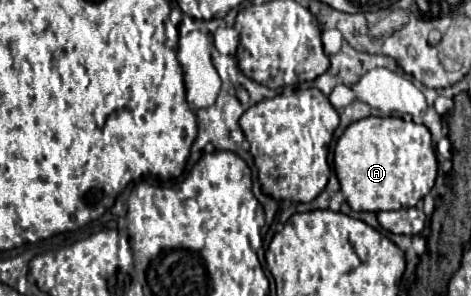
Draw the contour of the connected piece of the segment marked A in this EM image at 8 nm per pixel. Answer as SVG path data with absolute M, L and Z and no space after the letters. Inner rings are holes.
M366 117L366 119L360 119L360 121L352 123L342 133L342 137L338 139L336 149L334 149L334 171L336 171L336 177L340 181L340 191L342 191L344 199L348 201L348 205L354 211L374 211L374 213L378 213L378 211L394 211L394 209L402 209L402 207L414 207L420 199L424 199L428 195L428 191L434 187L434 179L436 179L436 173L438 173L438 163L436 163L436 153L434 153L434 145L432 145L432 139L430 139L430 131L424 125L416 125L414 121L404 121L402 117Z

